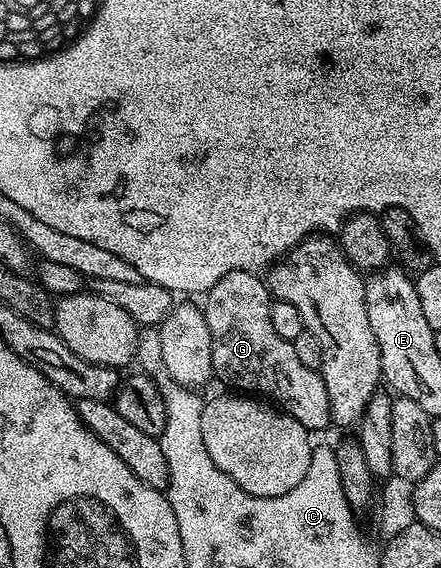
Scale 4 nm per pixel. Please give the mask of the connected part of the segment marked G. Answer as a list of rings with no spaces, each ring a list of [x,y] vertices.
[[[249,269],[232,271],[204,294],[217,380],[227,381],[234,388],[231,390],[269,399],[281,412],[296,418],[307,431],[331,428],[328,387],[322,374],[312,367],[304,367],[296,356],[294,342],[280,339],[280,335],[272,331],[272,322],[268,319],[272,294],[267,282],[258,277],[261,276]]]

